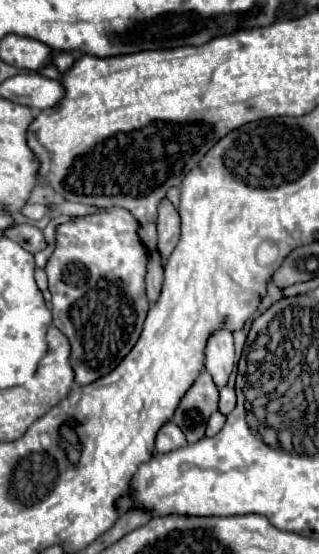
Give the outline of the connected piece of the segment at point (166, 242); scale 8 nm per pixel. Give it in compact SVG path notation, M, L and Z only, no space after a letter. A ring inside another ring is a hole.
M166 200L158 206L158 252L166 260L176 248L180 238L178 210Z

